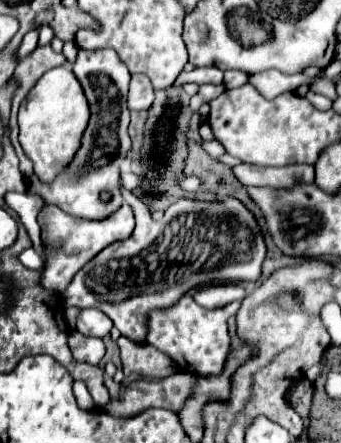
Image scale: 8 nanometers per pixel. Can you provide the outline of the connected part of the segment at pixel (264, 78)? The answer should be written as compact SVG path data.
M277 69L261 71L249 76L249 83L267 99L273 99L285 91L295 91L299 85L309 85L309 79L303 73L283 75Z

